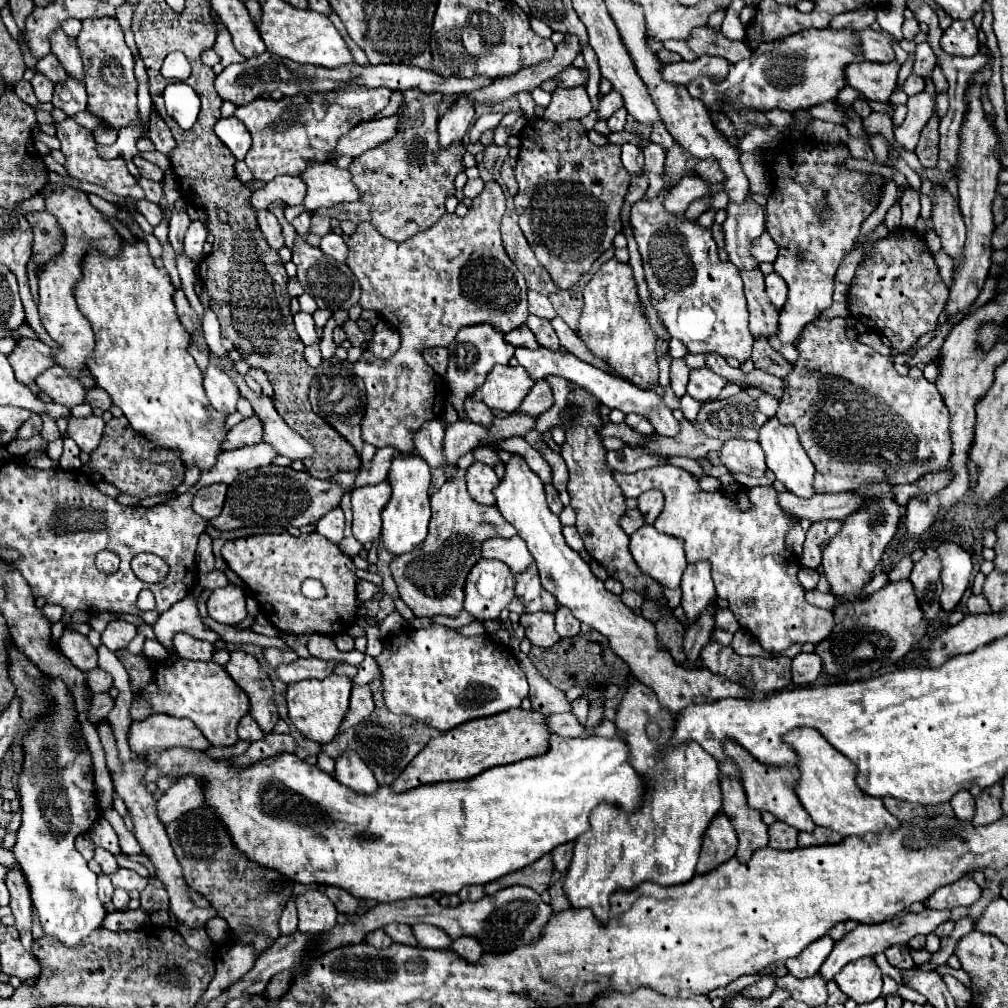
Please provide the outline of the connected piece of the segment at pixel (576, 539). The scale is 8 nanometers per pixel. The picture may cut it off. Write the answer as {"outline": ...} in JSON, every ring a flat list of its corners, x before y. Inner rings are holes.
{"outline":[[572,526,572,528,564,528,564,538,566,538,566,544,576,550,576,552,582,552,584,550,584,544,582,544,582,538,578,536,578,530]]}

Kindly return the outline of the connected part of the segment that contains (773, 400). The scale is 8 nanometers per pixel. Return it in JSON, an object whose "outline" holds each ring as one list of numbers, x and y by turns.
{"outline":[[764,392,760,398,756,398,756,408,762,414,766,414,768,418,772,418,776,414,776,410,778,410,778,398,774,394,770,394,770,392]]}

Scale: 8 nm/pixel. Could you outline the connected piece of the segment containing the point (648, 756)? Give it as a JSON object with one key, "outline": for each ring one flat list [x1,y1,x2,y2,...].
{"outline":[[636,682,628,688,618,708,616,726,622,734,626,734,632,766,646,778,648,792,644,796,640,810,634,814,620,812,608,804,602,804,592,812,590,816,592,830,574,842,574,856,564,878,564,894,570,900,570,906,574,910,590,908,602,924,608,922,608,898,620,888,636,888,642,882,676,886,676,884,686,884,688,880,692,880,694,868,700,856,704,832,710,820,716,816,716,812,720,812,720,806,722,806,716,758,712,758,696,742,682,744,672,750,666,746,672,736,674,718,666,708,660,706,656,694,648,686]]}

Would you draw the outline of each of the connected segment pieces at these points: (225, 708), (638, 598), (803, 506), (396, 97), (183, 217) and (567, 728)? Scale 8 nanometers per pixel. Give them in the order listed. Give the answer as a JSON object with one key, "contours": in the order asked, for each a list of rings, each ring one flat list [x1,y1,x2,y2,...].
{"contours":[[[118,650,116,656,124,664,130,676,130,688,134,698,144,698,150,702,152,714,168,714,174,718,192,720,212,746,232,746,238,742,238,722,250,710,248,696,228,672,216,662,192,662,176,660,172,664,156,662,144,658,142,654,130,654,128,650]],[[624,590,624,592,620,594,620,598,622,598,624,604,630,606,630,608,640,608,642,602,644,602,642,594,638,594,638,592,634,592,634,590]],[[784,490,778,492,778,504,782,510,794,514,796,518,820,522,820,520,844,520,848,514,856,512,856,508,860,506,860,498,852,492,840,492,840,494,814,494,812,498,804,500]],[[394,92,392,94,392,98,390,98,390,104,386,106,386,110,382,110,376,115,376,119,392,116,392,114,396,114,398,110,400,110,400,106,402,106,402,100,404,100,404,96,402,96,402,92]],[[174,210,172,212,172,218,170,218,170,246,174,248,176,256,178,254,184,254,184,248,182,248,182,240,184,240,184,234,190,226,190,218,186,212,178,212]],[[570,712,546,716,546,726,550,728,550,732,556,732,556,734,568,736,568,738,578,738,584,734,584,726,580,726,580,722]]]}

